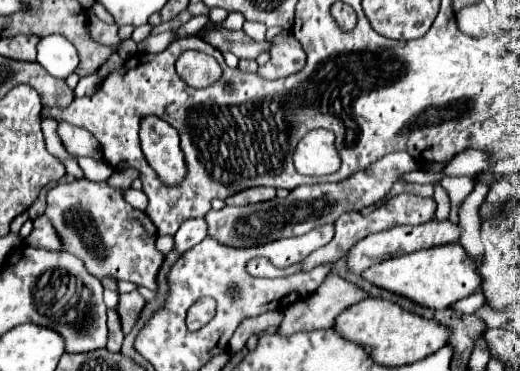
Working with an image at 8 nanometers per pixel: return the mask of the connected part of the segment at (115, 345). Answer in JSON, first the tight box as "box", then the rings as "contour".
{"box":[106,309,124,353],"contour":[[[110,309],[108,311],[108,345],[106,345],[106,349],[114,351],[114,353],[120,353],[122,339],[124,339],[124,333],[120,329],[118,313],[116,313],[116,309]]]}

